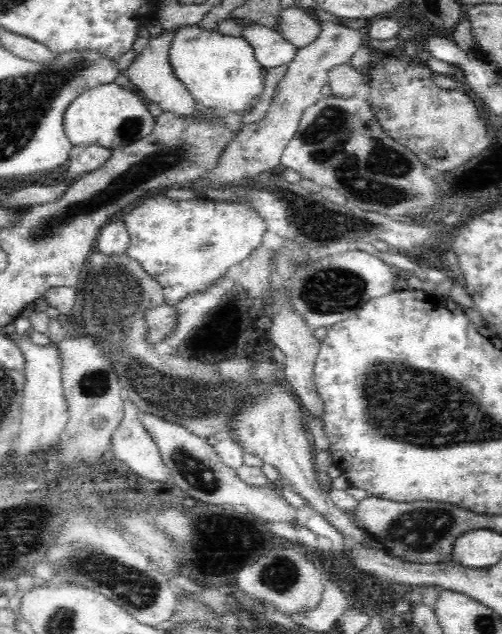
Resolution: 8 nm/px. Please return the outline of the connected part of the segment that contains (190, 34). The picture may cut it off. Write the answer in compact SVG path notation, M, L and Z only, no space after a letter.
M197 25L181 28L171 44L170 63L175 75L198 102L200 107L211 108L219 113L244 112L248 114L257 106L265 88L261 70L265 69L257 61L254 49L242 36L224 36L217 31L206 31Z

